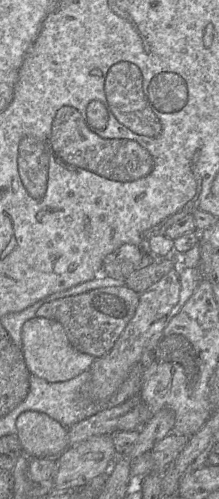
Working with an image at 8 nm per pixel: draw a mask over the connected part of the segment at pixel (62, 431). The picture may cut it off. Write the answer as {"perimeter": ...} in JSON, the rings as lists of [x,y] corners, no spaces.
{"perimeter":[[[24,411],[16,419],[16,435],[25,454],[56,458],[68,447],[68,428],[38,411]]]}

